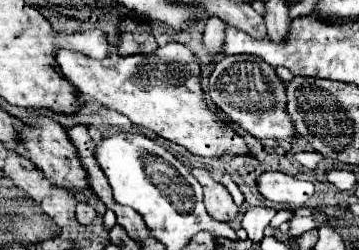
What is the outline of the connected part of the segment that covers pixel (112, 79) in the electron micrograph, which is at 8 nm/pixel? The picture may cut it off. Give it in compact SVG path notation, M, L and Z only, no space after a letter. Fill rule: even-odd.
M168 43L152 55L110 55L102 61L62 49L58 51L56 61L64 77L82 95L88 95L104 107L126 115L134 125L146 127L158 137L182 145L192 155L222 157L226 153L250 153L244 137L240 137L226 119L208 109L206 97L202 97L204 89L200 85L200 65L196 63L194 53L182 43Z

